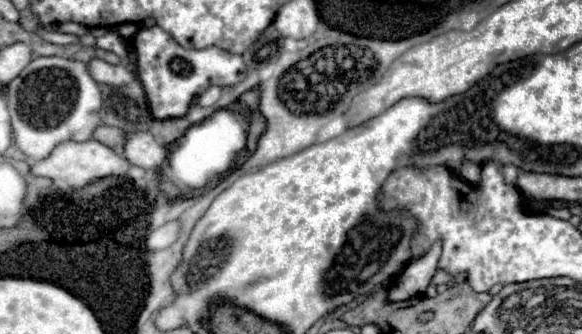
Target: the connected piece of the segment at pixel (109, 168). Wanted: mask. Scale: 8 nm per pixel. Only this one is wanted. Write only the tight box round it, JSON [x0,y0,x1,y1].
[30,140,128,188]

